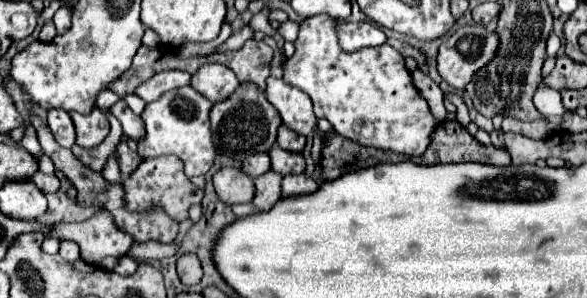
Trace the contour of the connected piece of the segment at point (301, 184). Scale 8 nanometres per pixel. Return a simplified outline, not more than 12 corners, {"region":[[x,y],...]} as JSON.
{"region":[[305,175],[283,177],[283,197],[313,193],[319,185]]}

